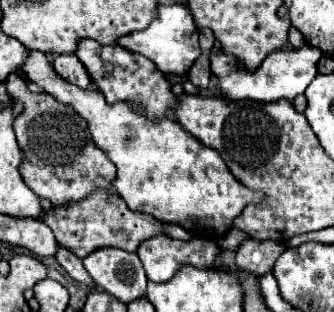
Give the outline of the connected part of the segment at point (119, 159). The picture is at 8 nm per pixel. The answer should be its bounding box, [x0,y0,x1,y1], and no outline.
[22,50,264,242]

